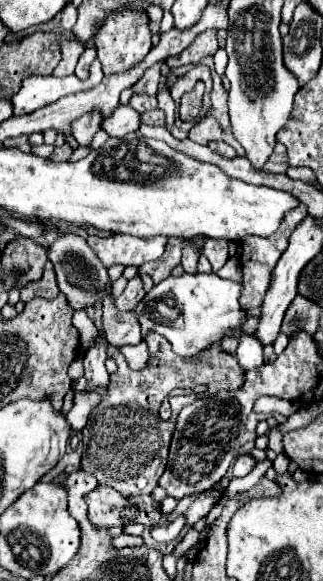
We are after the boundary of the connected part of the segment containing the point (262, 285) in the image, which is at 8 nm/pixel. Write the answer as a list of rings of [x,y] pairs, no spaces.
[[[299,204],[297,208],[293,208],[285,220],[281,222],[279,230],[269,236],[269,238],[259,238],[259,236],[247,236],[243,238],[241,242],[241,248],[243,248],[243,254],[241,254],[241,270],[243,270],[243,296],[241,296],[241,304],[243,308],[257,308],[261,306],[261,300],[269,288],[269,280],[271,280],[271,272],[277,264],[277,260],[281,258],[281,254],[285,252],[287,248],[287,240],[291,236],[291,232],[297,228],[297,224],[307,216],[307,206],[305,204]]]

